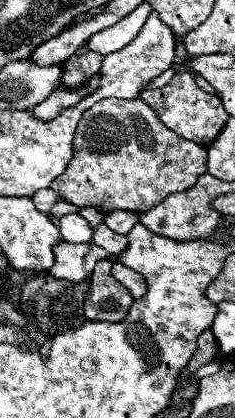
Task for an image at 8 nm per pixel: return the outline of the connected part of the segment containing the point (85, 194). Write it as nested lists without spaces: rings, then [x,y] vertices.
[[[106,98],[86,110],[78,122],[74,134],[74,158],[66,166],[66,170],[50,184],[50,188],[62,198],[76,206],[94,206],[102,214],[114,210],[132,210],[132,212],[148,212],[156,204],[160,204],[166,196],[184,192],[192,188],[200,174],[206,172],[206,148],[190,142],[176,132],[168,130],[154,110],[144,104],[140,98],[134,100],[118,100]]]

